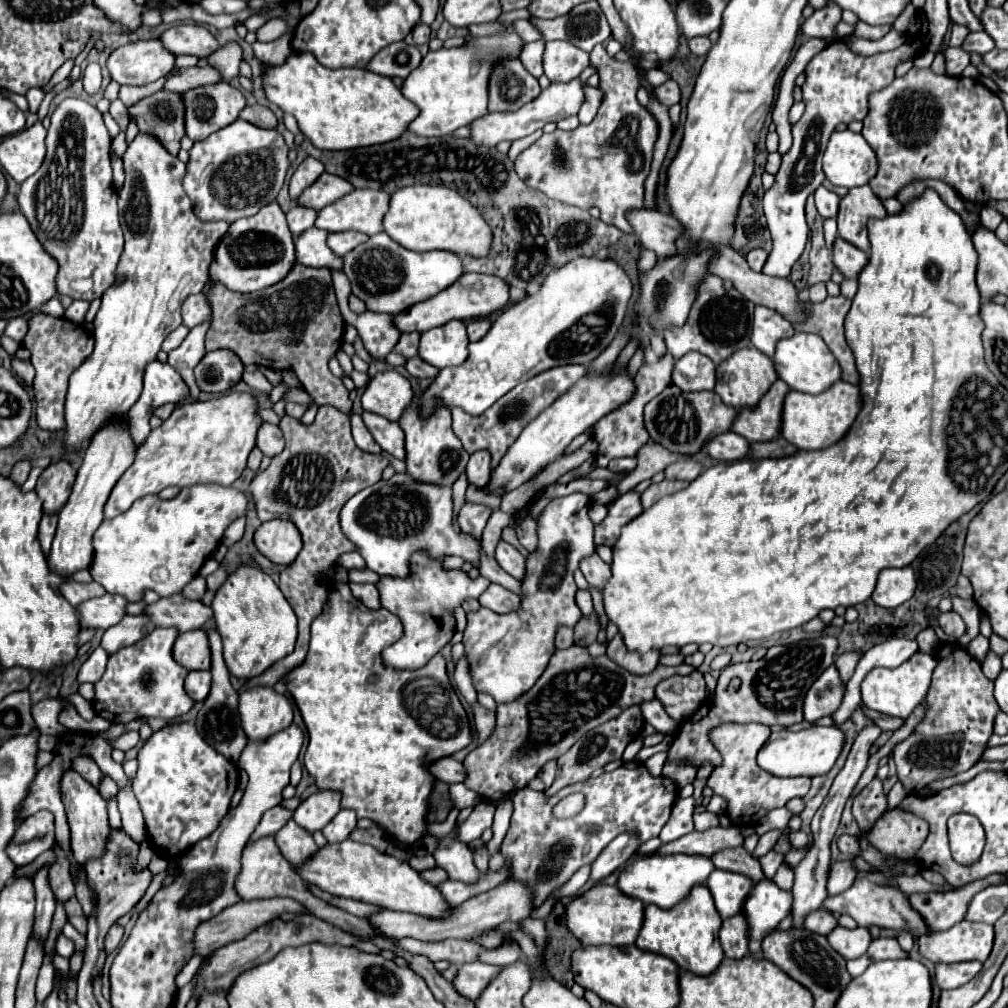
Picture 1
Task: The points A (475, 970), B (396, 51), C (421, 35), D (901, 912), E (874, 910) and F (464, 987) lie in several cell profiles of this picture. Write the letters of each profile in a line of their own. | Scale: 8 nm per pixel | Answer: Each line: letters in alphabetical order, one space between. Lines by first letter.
A F
B
C
D E

